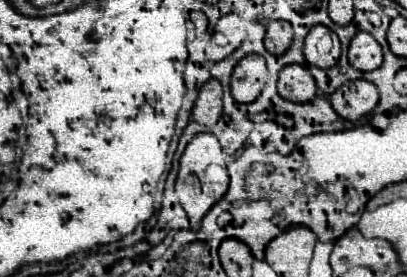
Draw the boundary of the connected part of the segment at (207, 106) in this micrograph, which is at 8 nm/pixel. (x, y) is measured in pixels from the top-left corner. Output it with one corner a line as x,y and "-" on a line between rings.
210,78
200,88
200,94
192,108
192,116
198,124
214,126
218,122
220,114
222,114
222,86
218,80

